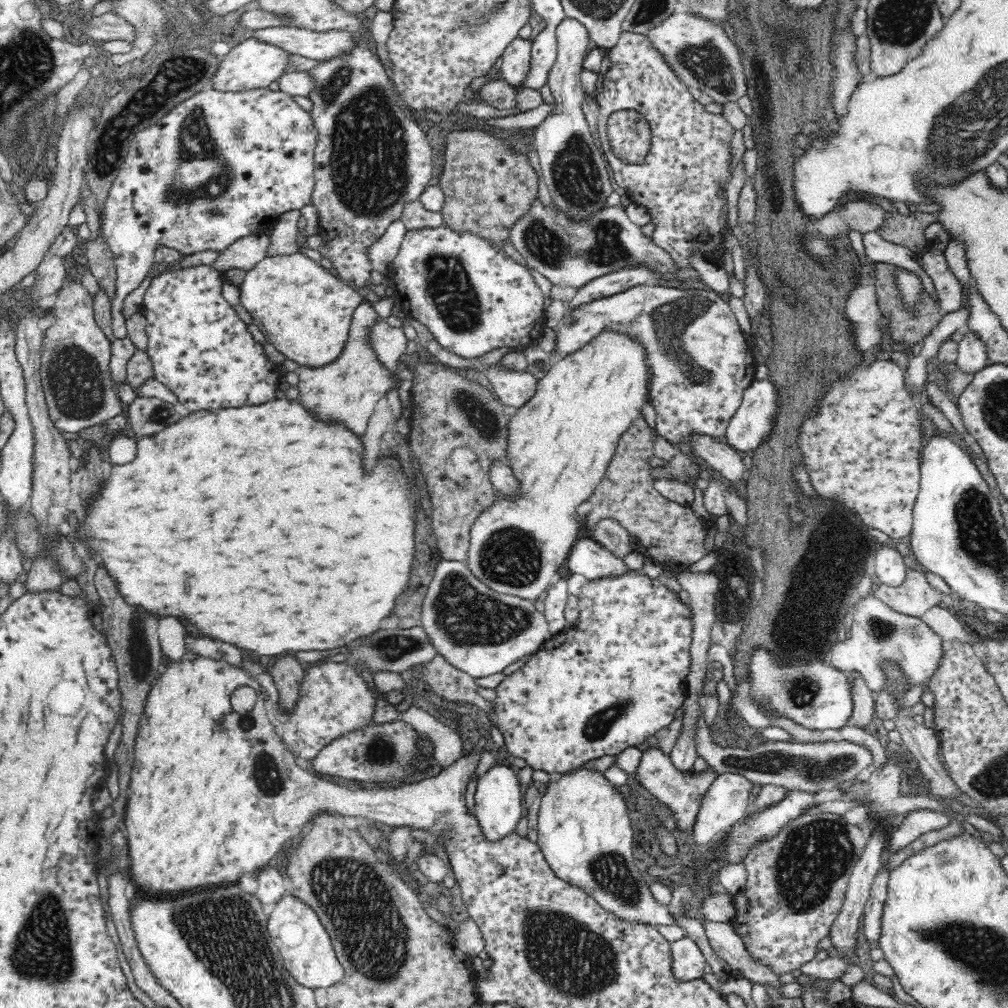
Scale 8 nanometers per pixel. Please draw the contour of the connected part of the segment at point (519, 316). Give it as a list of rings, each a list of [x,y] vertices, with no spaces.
[[[446,224],[406,231],[397,255],[390,264],[389,279],[391,286],[394,288],[396,299],[402,302],[402,306],[408,310],[410,318],[420,321],[420,323],[428,327],[429,332],[442,348],[460,356],[460,358],[478,358],[498,348],[530,346],[538,340],[539,330],[545,325],[544,294],[542,294],[542,290],[536,284],[532,275],[530,275],[530,271],[506,255],[502,247],[496,245],[494,241],[478,236],[472,231],[456,231],[455,228]]]

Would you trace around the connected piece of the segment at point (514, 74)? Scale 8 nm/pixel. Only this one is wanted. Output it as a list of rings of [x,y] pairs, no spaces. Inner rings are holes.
[[[516,37],[505,48],[501,54],[502,64],[500,64],[501,76],[516,87],[522,87],[522,82],[526,78],[529,69],[529,60],[531,59],[531,40],[522,37]]]

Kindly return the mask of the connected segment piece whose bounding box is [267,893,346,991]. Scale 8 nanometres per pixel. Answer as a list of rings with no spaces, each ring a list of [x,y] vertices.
[[[291,893],[285,894],[276,903],[274,912],[267,919],[267,927],[286,972],[296,984],[314,991],[318,988],[328,989],[342,982],[346,971],[338,960],[331,936],[318,920],[317,913],[304,900]]]

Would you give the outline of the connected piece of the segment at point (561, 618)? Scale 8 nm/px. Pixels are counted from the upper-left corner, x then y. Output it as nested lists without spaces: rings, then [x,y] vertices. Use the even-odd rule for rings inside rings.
[[[557,577],[545,590],[546,597],[543,600],[545,608],[543,614],[552,636],[572,626],[565,617],[565,608],[570,596],[566,588],[568,588],[566,578]]]

